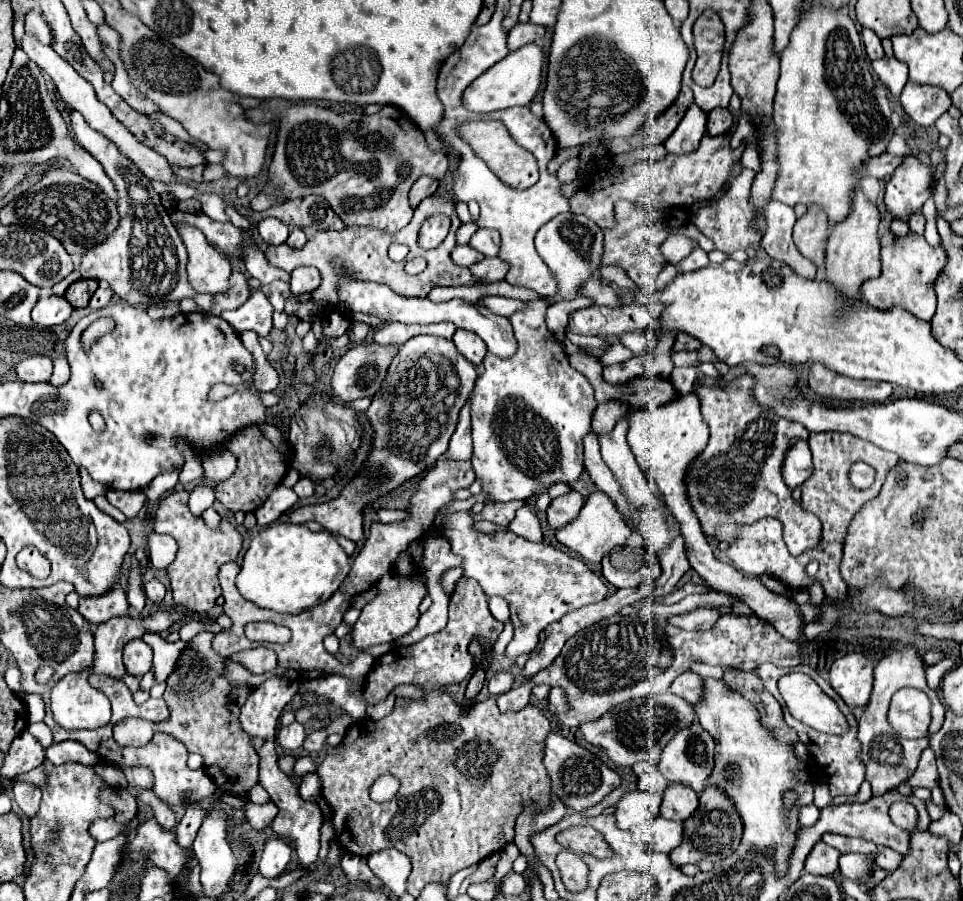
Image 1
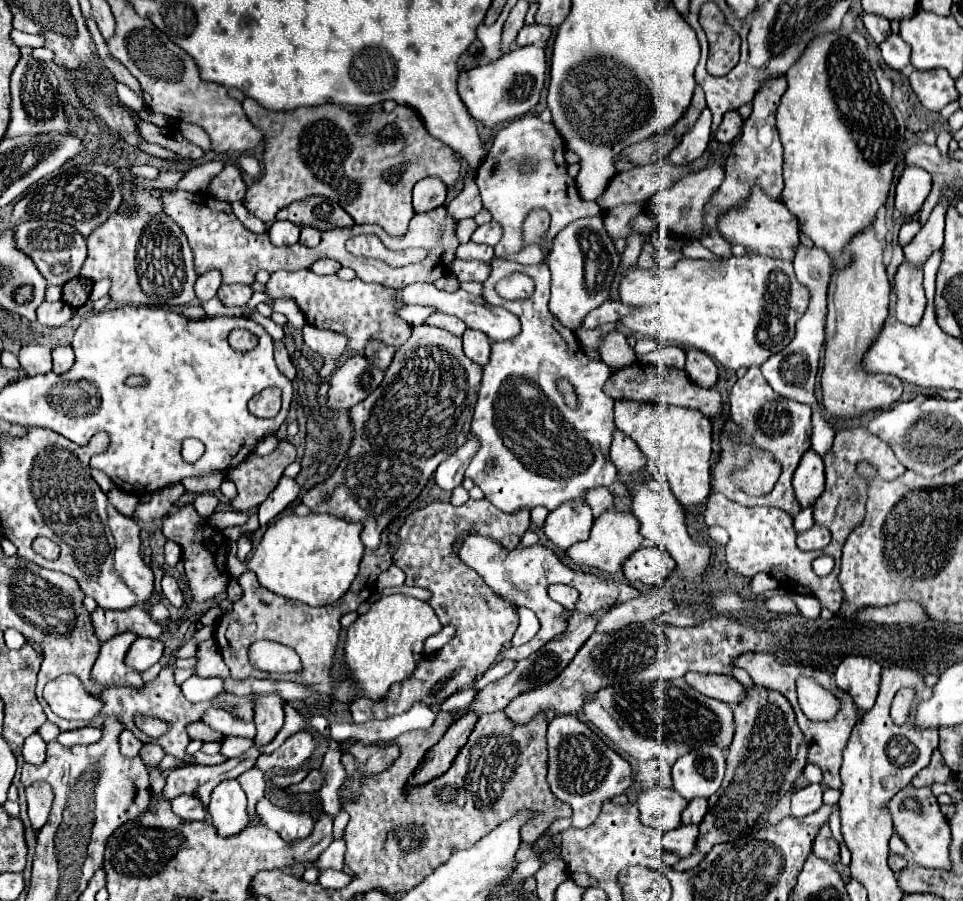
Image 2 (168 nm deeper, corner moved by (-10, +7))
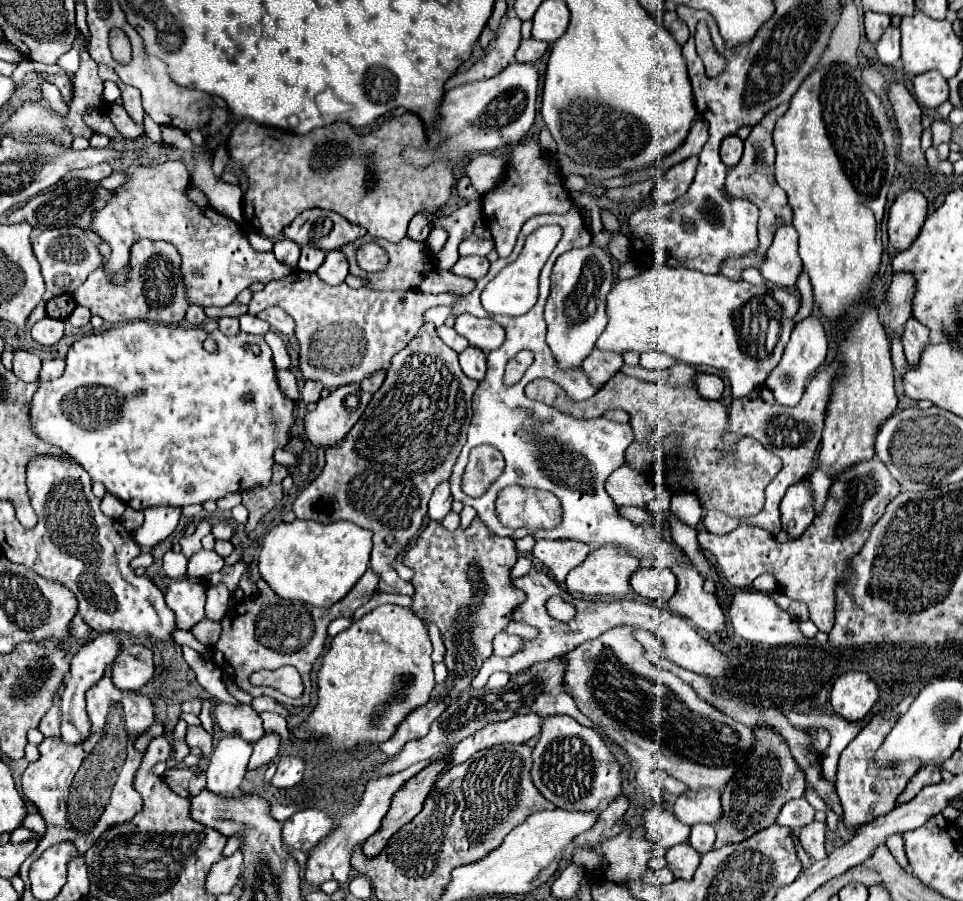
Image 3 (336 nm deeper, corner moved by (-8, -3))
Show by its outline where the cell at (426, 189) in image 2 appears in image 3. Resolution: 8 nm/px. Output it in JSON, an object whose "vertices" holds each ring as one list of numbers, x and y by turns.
{"vertices":[[422,210,420,214,416,214,416,216,410,220,408,236,410,236,410,238,416,238,416,240,426,240,436,220,438,220,438,216,436,216,434,212]]}

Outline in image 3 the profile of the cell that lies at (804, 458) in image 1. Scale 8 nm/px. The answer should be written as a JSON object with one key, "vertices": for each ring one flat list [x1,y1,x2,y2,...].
{"vertices":[[802,478,800,482,788,488,780,504,780,512,782,512,782,528,790,534,790,538,800,538,816,516,814,496,808,478]]}

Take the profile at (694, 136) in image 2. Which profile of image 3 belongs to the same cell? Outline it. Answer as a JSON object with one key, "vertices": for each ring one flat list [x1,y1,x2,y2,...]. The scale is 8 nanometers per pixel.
{"vertices":[[690,156,690,158,682,160,680,164,672,166,664,174,664,180,654,186,652,200,654,202,674,202,692,184,696,168,698,168,698,156]]}

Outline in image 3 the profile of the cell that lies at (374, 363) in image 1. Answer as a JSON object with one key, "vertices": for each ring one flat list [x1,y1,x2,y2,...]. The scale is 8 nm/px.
{"vertices":[[346,384,332,390,326,398,318,400,318,408,304,418,306,436,312,444,330,446,344,438,358,422,372,394,364,392,360,384]]}

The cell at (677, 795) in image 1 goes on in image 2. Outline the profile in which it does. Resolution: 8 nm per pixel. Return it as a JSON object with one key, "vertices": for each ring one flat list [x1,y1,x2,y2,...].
{"vertices":[[704,798,692,800,686,806,684,814,682,814,682,824,700,824,702,818,704,818,704,814,706,814,706,810,708,810,708,802]]}

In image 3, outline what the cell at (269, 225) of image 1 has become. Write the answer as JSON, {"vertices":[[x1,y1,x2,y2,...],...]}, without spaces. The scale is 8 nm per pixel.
{"vertices":[[284,238,284,240,278,240,276,244,274,244,274,256,280,260,280,262,284,262,284,264,288,264,288,266,296,266,296,262,298,262,298,258,300,258,300,246,296,246,296,242,290,242,288,238]]}

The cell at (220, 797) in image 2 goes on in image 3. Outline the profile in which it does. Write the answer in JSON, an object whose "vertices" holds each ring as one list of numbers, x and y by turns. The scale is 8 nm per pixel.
{"vertices":[[240,736,222,738,210,756,210,766,206,770,206,788,216,796,238,800,242,794,240,782,246,774,250,754,252,744,244,742]]}

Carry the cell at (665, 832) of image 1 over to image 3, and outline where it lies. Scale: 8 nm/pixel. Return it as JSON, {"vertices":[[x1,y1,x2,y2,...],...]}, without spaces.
{"vertices":[[682,842,666,852,666,862,676,878,688,880,700,864,700,854,696,854,696,850,688,842]]}

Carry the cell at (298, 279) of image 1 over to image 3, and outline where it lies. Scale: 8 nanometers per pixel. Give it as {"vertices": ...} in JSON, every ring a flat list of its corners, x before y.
{"vertices":[[332,250,326,254,326,260,322,262,322,266,316,270,316,274,320,276,320,280,324,280,330,286,338,286,344,282,344,278,348,276,348,262,344,258,344,254,340,254,340,250]]}

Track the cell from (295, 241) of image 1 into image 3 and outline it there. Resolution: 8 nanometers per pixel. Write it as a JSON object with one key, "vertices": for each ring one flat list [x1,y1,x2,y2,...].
{"vertices":[[302,246,298,268,304,272,316,272,316,268,324,262,324,256,326,256,326,252,316,246]]}

